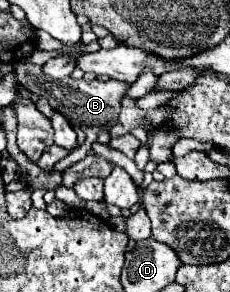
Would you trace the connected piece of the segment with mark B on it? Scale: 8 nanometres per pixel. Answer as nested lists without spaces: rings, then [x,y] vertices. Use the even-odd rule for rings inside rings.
[[[19,61],[17,63],[17,77],[19,77],[19,83],[37,93],[37,95],[45,95],[49,105],[63,113],[75,127],[83,127],[87,131],[83,131],[87,135],[87,143],[93,145],[93,141],[97,141],[99,133],[105,131],[105,129],[111,129],[117,119],[119,119],[119,111],[121,111],[121,99],[123,95],[127,93],[129,89],[129,83],[121,83],[121,81],[115,81],[115,79],[109,79],[109,81],[85,81],[85,79],[61,79],[61,81],[51,81],[47,79],[43,73],[41,73],[41,67],[39,65],[31,65],[31,63],[25,63],[25,61]]]

